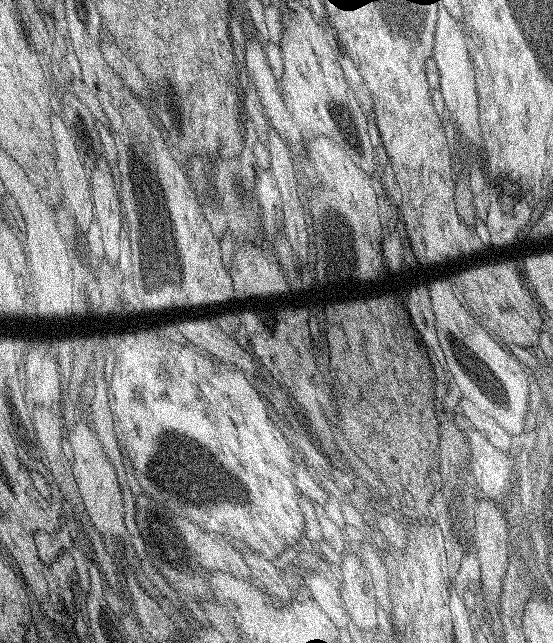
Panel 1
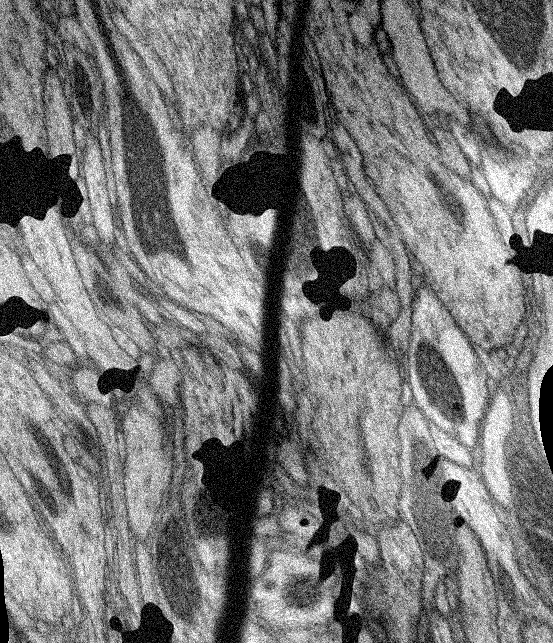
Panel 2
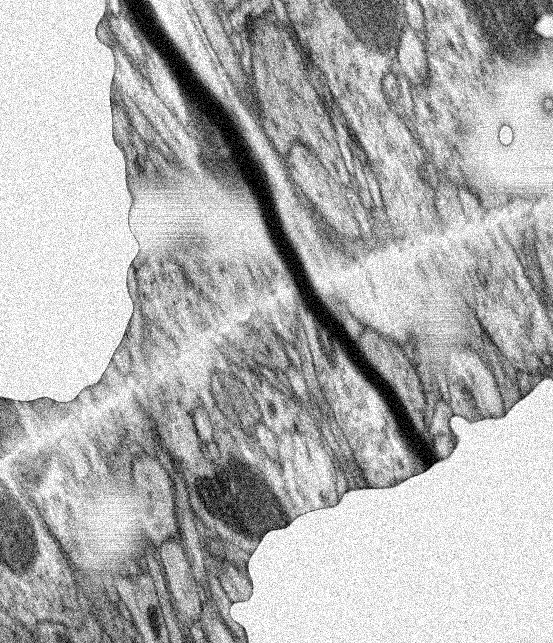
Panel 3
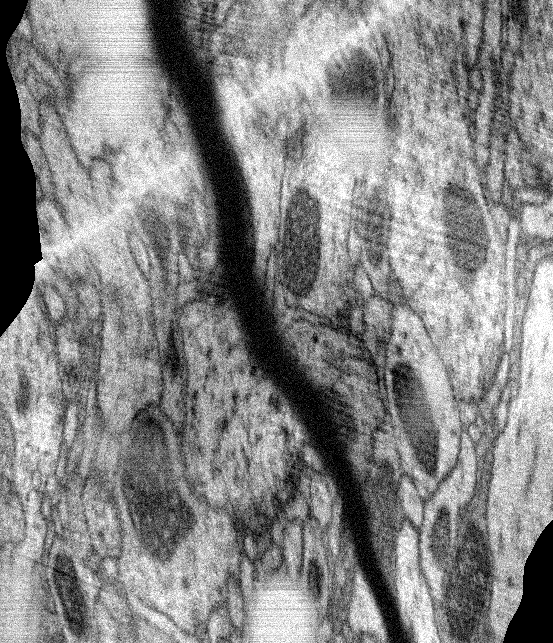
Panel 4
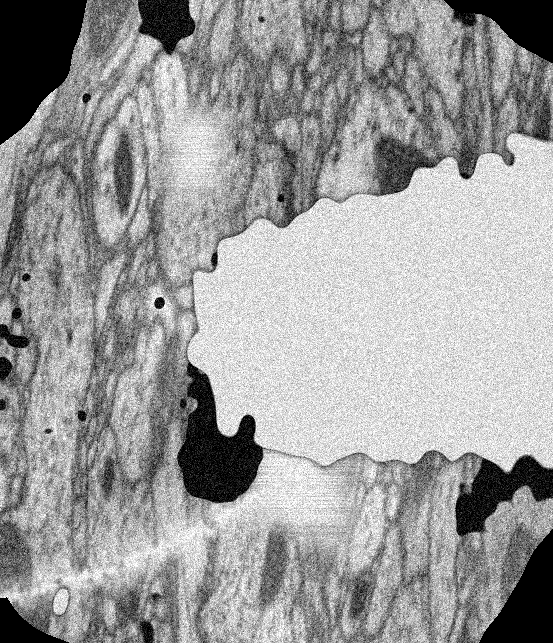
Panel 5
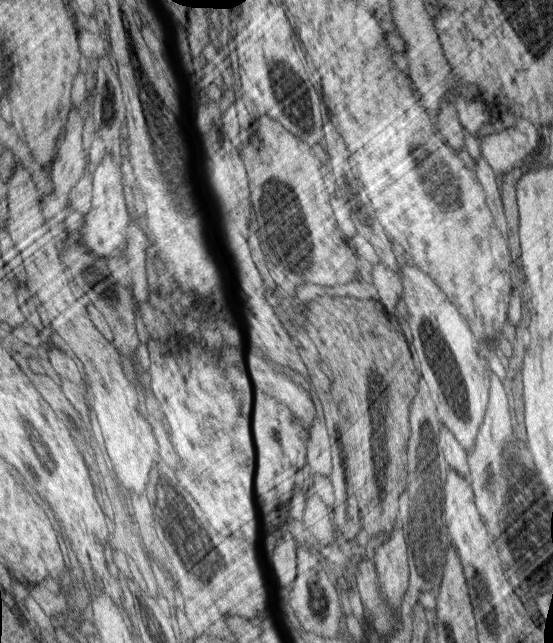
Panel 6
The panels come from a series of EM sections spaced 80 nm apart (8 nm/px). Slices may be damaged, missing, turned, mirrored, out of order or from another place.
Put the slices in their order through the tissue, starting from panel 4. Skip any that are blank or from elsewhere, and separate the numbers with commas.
4, 6, 2, 1, 5, 3

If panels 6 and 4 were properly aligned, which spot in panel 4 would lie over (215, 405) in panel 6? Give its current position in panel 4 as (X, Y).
(234, 359)

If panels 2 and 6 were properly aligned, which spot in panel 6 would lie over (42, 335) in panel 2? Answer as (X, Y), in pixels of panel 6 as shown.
(21, 320)

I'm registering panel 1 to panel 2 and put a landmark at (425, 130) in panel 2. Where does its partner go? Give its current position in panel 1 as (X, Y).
(449, 162)

